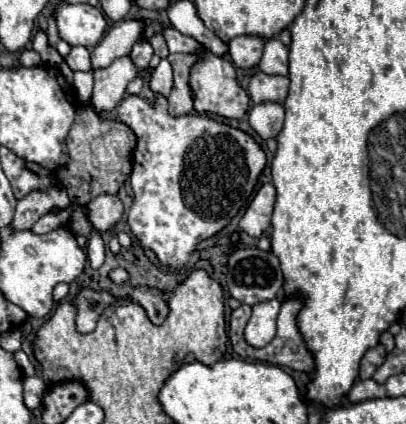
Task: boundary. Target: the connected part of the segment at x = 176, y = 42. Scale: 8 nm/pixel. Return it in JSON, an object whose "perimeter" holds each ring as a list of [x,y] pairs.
{"perimeter":[[[168,27],[163,36],[167,46],[169,46],[169,52],[191,52],[195,48],[203,48],[203,46],[199,46],[199,42],[179,34],[179,31],[173,27]]]}

